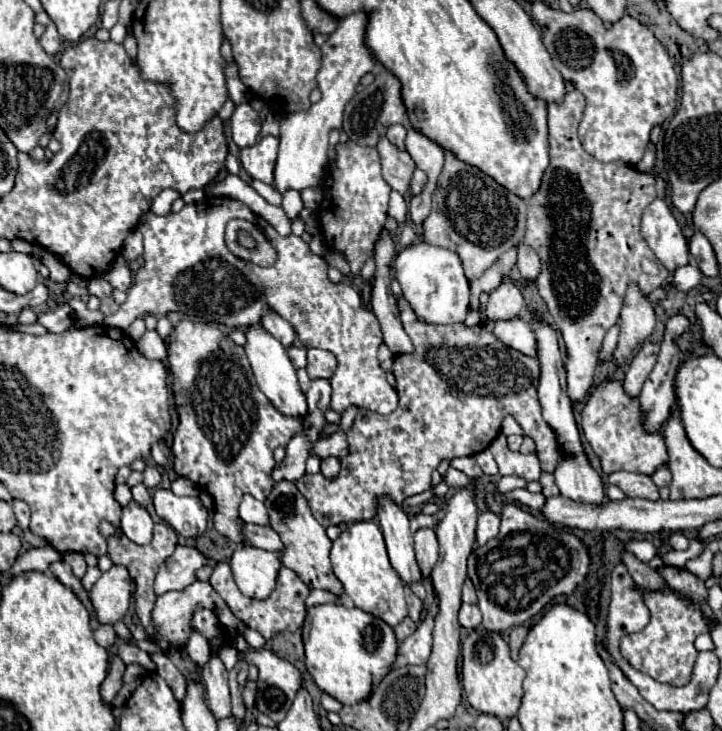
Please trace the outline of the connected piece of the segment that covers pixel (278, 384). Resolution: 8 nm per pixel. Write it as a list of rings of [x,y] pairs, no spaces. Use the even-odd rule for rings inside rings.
[[[252,324],[246,330],[244,350],[246,350],[246,356],[250,360],[258,388],[268,396],[268,400],[286,416],[304,416],[308,410],[306,408],[306,396],[300,392],[296,370],[294,370],[294,366],[286,354],[286,348],[272,334],[268,334],[262,328],[262,324]]]

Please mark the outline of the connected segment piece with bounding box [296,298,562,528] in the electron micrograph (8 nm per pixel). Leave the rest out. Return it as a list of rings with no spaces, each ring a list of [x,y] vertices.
[[[404,298],[398,300],[398,310],[400,310],[404,330],[408,332],[416,348],[414,354],[402,354],[402,356],[396,356],[394,360],[392,372],[396,378],[400,378],[398,408],[388,416],[380,416],[368,410],[358,410],[354,426],[346,432],[352,454],[348,454],[346,458],[340,458],[342,472],[334,482],[328,482],[322,474],[302,476],[296,482],[298,490],[308,500],[314,518],[324,528],[340,522],[352,524],[360,520],[372,520],[376,516],[380,496],[390,496],[392,502],[402,504],[406,496],[428,490],[432,470],[436,470],[442,460],[450,460],[456,456],[474,456],[482,452],[484,448],[488,448],[490,442],[500,432],[500,424],[506,414],[512,414],[516,422],[524,428],[524,434],[536,442],[536,454],[538,454],[542,472],[552,474],[560,462],[562,454],[556,444],[556,434],[544,422],[538,396],[536,396],[538,374],[540,374],[540,364],[536,358],[530,358],[518,350],[508,348],[484,324],[474,328],[468,328],[464,324],[432,326],[432,324],[420,322]]]

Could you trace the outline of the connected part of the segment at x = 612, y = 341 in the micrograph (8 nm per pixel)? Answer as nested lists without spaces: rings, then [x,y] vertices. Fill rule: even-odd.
[[[620,320],[608,330],[606,333],[602,348],[599,353],[599,358],[601,360],[607,360],[613,353],[616,344],[618,342],[619,330],[620,330]]]

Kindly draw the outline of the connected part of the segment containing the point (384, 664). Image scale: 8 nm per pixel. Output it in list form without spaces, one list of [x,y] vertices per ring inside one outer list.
[[[342,604],[310,606],[302,626],[302,640],[306,648],[306,670],[318,688],[346,706],[366,700],[374,686],[388,674],[396,658],[394,630],[380,618]]]

